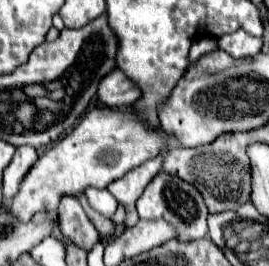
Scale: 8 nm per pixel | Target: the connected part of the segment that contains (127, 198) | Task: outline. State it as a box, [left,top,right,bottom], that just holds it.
[107,158,163,228]

